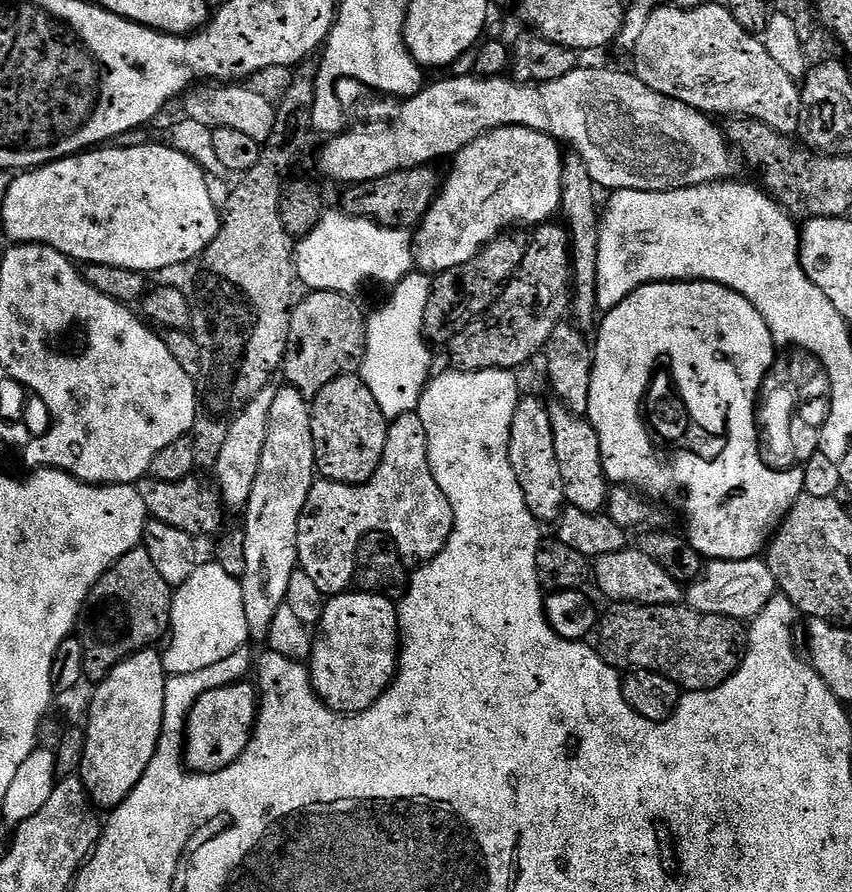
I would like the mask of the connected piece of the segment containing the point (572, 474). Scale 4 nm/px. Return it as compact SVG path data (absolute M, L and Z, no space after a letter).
M559 402L549 407L548 413L554 430L554 454L558 454L558 470L562 470L565 501L580 511L603 513L608 502L610 481L602 470L602 450L594 426Z

